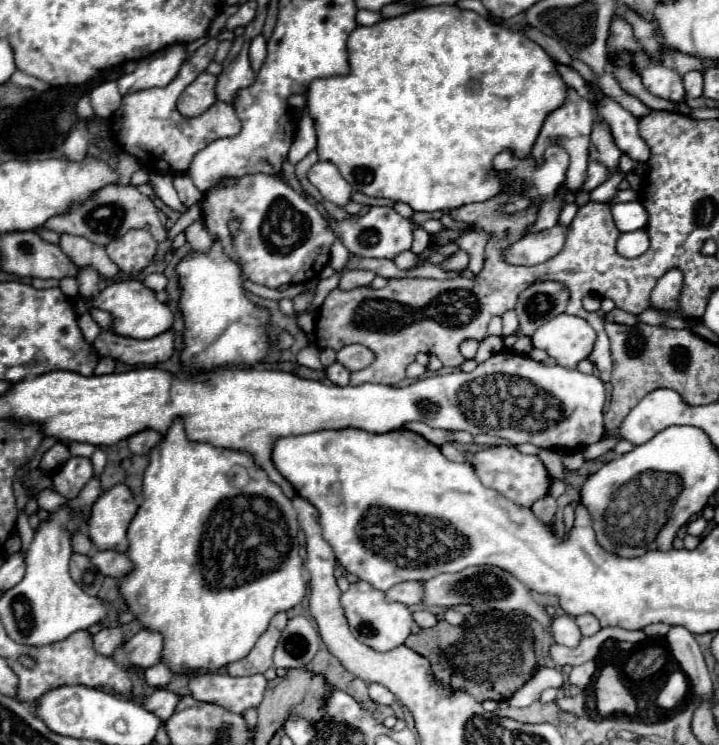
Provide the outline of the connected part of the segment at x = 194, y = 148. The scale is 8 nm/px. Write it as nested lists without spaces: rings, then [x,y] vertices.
[[[207,39],[205,45],[201,45],[191,57],[187,57],[177,73],[177,77],[167,87],[153,87],[145,91],[137,91],[131,95],[125,95],[121,101],[121,107],[115,111],[113,117],[113,139],[123,147],[123,151],[131,153],[139,159],[139,163],[147,169],[157,169],[159,161],[163,159],[163,171],[169,173],[185,173],[193,155],[199,153],[203,147],[213,143],[221,137],[233,137],[241,131],[241,121],[229,103],[215,103],[207,109],[207,113],[201,113],[199,117],[183,117],[175,101],[179,93],[197,77],[201,75],[207,65],[213,61],[213,55],[217,51],[217,39]]]

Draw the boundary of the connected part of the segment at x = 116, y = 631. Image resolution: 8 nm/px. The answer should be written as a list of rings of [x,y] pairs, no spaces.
[[[119,625],[117,627],[105,627],[97,635],[93,635],[95,651],[99,651],[101,655],[113,655],[115,649],[123,643],[123,637],[125,637],[125,633]]]

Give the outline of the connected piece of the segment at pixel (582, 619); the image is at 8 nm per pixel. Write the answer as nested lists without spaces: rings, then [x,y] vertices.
[[[591,613],[579,615],[579,617],[575,617],[575,619],[577,619],[577,625],[579,625],[579,629],[581,629],[581,635],[595,635],[595,633],[601,629],[597,617],[591,615]]]

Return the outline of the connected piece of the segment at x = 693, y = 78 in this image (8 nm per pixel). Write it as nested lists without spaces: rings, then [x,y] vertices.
[[[689,71],[683,75],[683,85],[687,91],[687,99],[699,97],[703,93],[703,73],[701,71]]]

